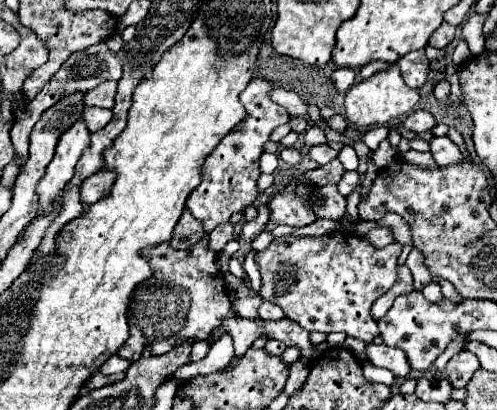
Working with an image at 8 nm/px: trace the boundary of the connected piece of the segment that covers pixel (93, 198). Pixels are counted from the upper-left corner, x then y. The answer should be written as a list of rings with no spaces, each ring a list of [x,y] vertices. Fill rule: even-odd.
[[[103,170],[103,172],[87,178],[85,184],[81,184],[81,202],[85,206],[89,206],[89,204],[95,204],[97,200],[105,198],[109,194],[109,188],[113,186],[115,178],[117,176],[113,176],[113,172],[109,172],[109,170]]]

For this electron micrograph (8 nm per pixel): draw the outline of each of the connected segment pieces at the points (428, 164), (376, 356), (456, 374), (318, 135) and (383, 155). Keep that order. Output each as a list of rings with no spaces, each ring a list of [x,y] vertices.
[[[409,150],[409,152],[403,152],[401,154],[401,158],[405,160],[405,162],[411,162],[411,164],[415,164],[415,166],[421,166],[421,168],[439,168],[437,164],[435,164],[435,160],[433,160],[433,156],[427,152],[417,152],[417,150]]]
[[[369,344],[365,354],[375,366],[383,366],[391,370],[395,378],[409,378],[413,372],[413,368],[409,368],[409,360],[405,358],[405,352],[401,352],[399,348],[391,348],[387,344],[381,344],[381,346]]]
[[[459,352],[457,356],[453,356],[447,364],[447,378],[453,384],[453,388],[465,388],[467,382],[473,378],[473,372],[477,372],[481,368],[477,356],[473,352]]]
[[[313,126],[305,132],[305,144],[307,146],[319,146],[319,144],[329,144],[329,140],[325,138],[325,132],[317,126]]]
[[[383,140],[381,142],[381,146],[373,152],[373,162],[377,164],[377,168],[381,170],[381,168],[387,168],[393,160],[397,160],[397,150],[389,144],[389,140]]]

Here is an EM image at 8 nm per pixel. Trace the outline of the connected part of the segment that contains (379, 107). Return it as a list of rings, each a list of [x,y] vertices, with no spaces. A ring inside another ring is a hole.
[[[393,64],[387,70],[381,70],[381,72],[373,74],[371,78],[353,84],[351,90],[345,96],[345,112],[347,112],[349,124],[353,124],[357,128],[369,128],[369,126],[389,124],[391,120],[393,122],[401,120],[397,116],[409,114],[417,102],[419,102],[419,92],[413,90],[413,88],[409,88],[403,82],[399,66]]]

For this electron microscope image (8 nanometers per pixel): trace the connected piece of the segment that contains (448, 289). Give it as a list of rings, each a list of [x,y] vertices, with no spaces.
[[[440,280],[439,284],[441,286],[441,290],[444,297],[448,298],[449,300],[455,303],[463,302],[461,294],[459,294],[459,292],[455,290],[454,286],[451,283],[449,283],[449,281]]]

